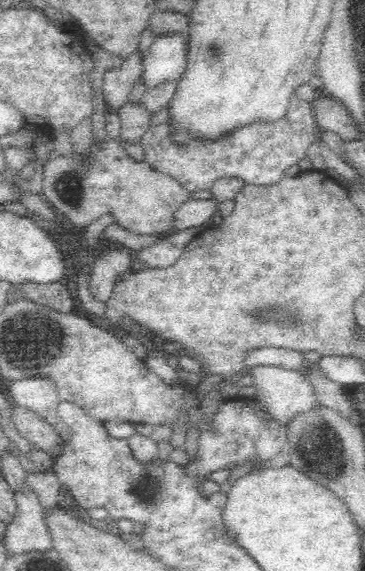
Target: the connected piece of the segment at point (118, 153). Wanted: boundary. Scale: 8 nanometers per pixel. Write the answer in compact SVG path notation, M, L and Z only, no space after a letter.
M106 135L102 141L93 141L86 149L88 153L82 155L74 149L68 154L52 155L43 163L43 179L41 193L44 198L53 203L62 215L66 216L77 228L84 229L94 221L110 215L113 223L126 229L128 233L154 235L154 233L167 233L172 221L172 215L188 200L190 192L174 176L162 171L156 171L145 160L135 161L130 158L129 151L118 138Z

